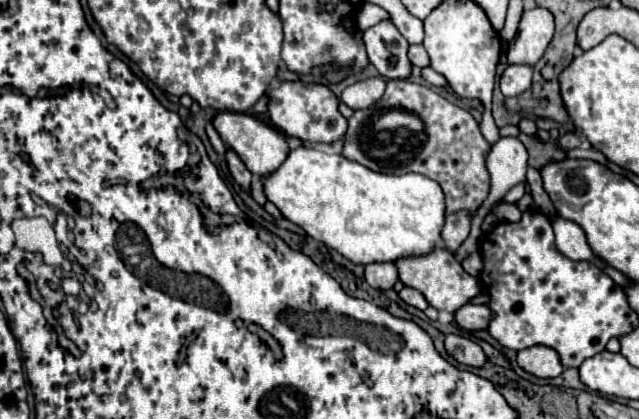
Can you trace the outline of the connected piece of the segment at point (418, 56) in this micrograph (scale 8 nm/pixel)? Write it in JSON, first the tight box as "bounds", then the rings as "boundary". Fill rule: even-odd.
{"bounds":[408,45,430,69],"boundary":[[[410,45],[408,57],[410,57],[410,61],[412,61],[416,67],[420,67],[420,69],[422,69],[422,67],[430,67],[430,57],[428,57],[424,45]]]}

